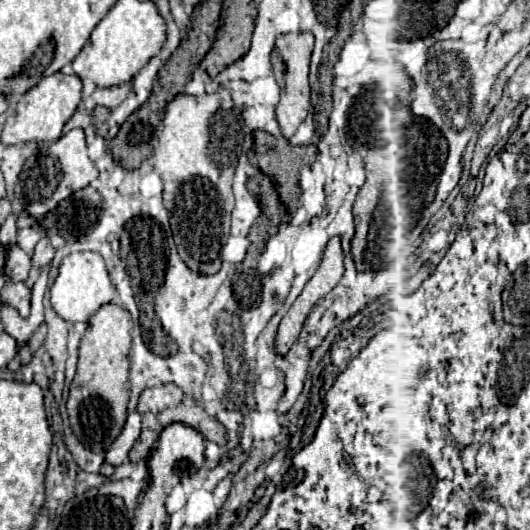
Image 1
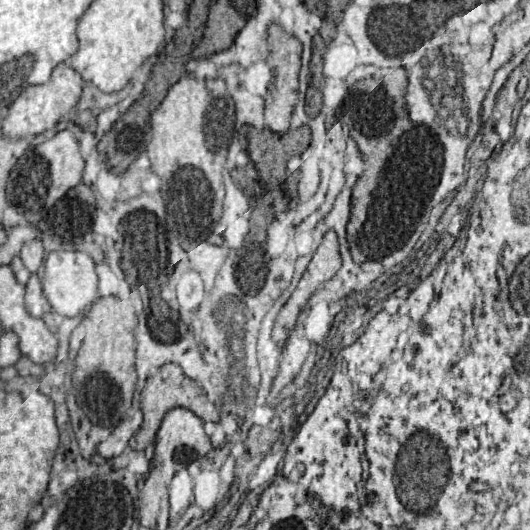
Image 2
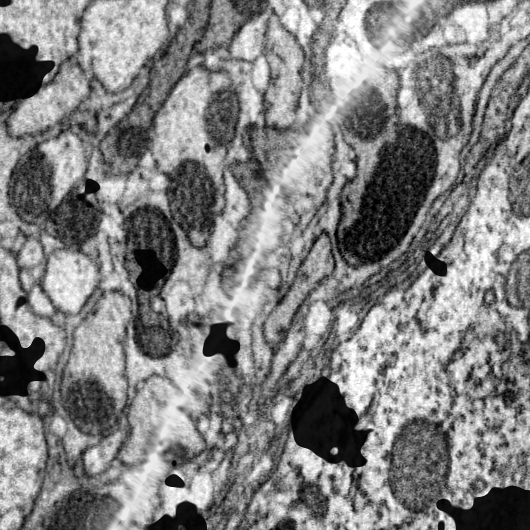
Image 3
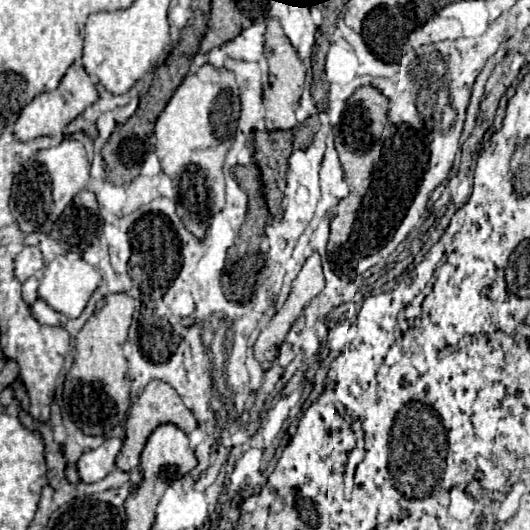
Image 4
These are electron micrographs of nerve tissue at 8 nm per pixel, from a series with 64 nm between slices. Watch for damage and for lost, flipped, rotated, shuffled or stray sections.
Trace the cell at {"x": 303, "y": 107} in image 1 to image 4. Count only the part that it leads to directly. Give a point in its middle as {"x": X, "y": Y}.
{"x": 287, "y": 76}

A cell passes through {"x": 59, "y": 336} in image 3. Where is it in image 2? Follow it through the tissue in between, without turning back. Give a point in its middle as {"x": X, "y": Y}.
{"x": 39, "y": 344}

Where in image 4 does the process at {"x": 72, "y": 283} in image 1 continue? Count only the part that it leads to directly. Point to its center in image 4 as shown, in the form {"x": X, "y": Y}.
{"x": 69, "y": 282}

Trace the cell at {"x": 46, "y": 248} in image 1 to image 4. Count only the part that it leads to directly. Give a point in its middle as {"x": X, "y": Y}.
{"x": 28, "y": 263}

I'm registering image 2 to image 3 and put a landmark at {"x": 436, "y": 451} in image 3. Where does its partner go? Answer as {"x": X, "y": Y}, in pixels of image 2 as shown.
{"x": 439, "y": 451}

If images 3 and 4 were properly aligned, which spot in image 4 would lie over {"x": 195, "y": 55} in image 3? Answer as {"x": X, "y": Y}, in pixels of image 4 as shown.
{"x": 198, "y": 61}

